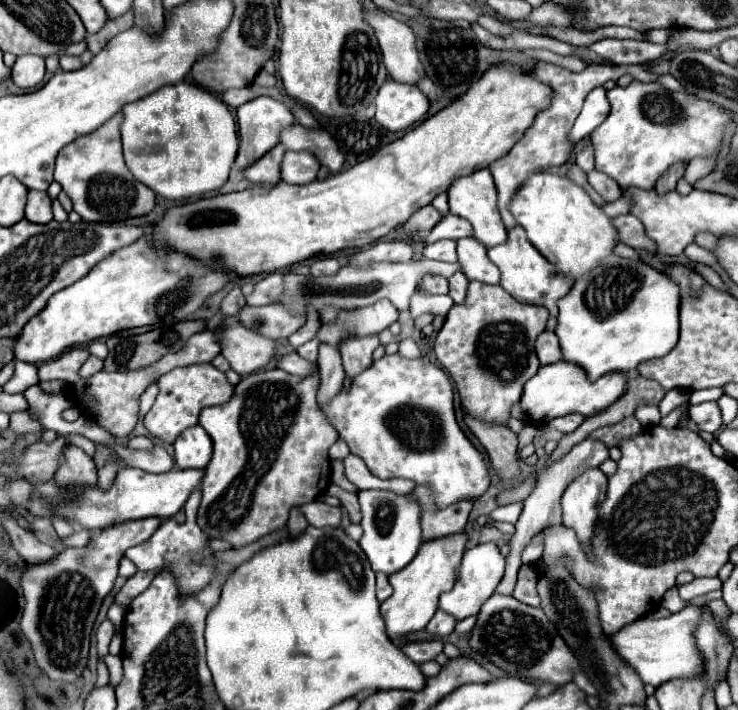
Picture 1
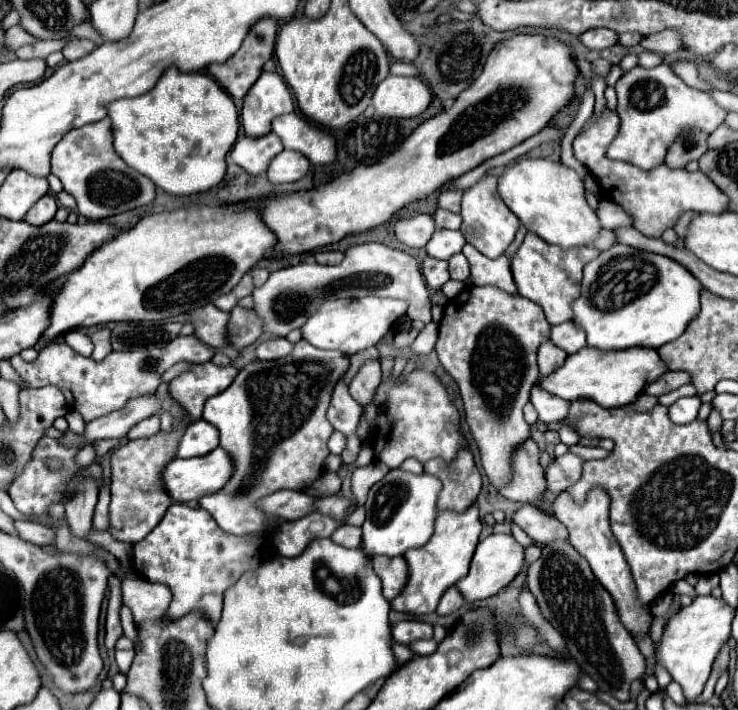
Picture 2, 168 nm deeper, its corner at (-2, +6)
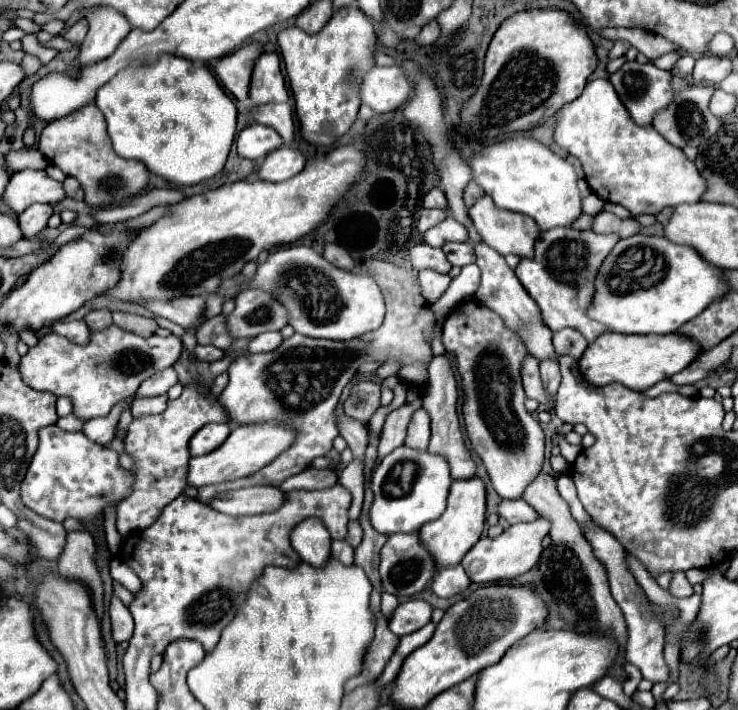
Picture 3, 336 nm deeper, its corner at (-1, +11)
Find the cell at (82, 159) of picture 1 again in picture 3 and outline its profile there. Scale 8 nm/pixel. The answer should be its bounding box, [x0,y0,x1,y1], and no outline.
[39,105,149,207]

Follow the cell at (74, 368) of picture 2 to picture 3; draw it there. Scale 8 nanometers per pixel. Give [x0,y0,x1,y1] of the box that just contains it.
[19,325,183,419]

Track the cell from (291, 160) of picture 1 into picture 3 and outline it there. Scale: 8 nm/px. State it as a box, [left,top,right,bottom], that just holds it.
[257,147,305,181]

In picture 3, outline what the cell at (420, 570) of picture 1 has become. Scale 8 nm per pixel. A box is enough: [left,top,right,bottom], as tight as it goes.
[419,475,487,567]

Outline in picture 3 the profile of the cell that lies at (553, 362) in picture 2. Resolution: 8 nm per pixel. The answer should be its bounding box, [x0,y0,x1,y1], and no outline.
[541,359,561,397]

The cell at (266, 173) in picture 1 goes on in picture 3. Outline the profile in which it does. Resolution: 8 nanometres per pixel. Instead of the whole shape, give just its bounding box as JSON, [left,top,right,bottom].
[237,123,283,161]

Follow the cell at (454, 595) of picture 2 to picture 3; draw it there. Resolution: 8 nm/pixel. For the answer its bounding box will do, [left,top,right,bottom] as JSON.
[431,565,471,597]

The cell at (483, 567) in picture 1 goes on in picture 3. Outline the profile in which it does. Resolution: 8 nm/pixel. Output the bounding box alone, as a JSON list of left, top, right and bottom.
[461,515,551,583]

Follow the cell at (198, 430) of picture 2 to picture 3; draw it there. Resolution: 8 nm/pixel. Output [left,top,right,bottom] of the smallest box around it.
[189,423,231,457]

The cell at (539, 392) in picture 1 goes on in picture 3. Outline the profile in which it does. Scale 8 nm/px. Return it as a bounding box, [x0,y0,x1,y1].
[579,333,701,391]

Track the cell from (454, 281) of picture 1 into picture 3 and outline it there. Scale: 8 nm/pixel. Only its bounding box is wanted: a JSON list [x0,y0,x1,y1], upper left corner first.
[443,241,475,265]

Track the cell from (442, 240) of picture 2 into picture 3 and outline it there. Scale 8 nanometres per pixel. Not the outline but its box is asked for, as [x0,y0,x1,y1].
[423,217,467,243]

